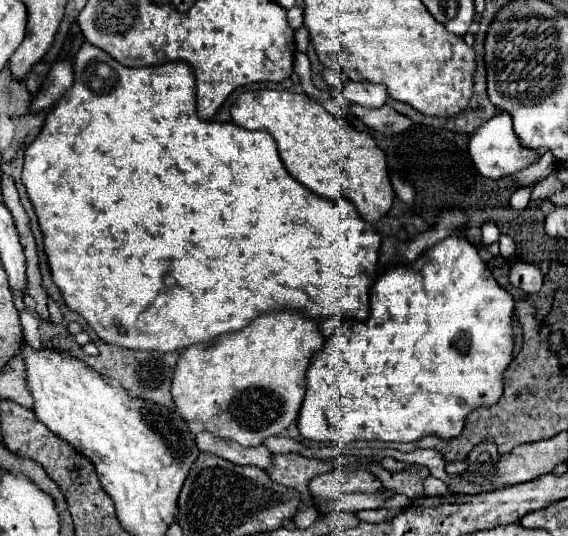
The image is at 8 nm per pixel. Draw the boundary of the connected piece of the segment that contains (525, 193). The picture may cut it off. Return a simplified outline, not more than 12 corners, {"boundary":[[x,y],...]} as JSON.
{"boundary":[[536,182],[518,188],[510,198],[516,210],[526,208],[530,202],[532,186]]}

